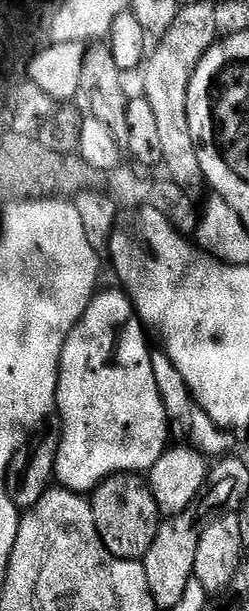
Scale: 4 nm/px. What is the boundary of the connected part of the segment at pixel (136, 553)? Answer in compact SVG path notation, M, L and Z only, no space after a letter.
M138 473L113 475L94 488L92 502L98 532L108 550L117 559L145 560L164 522L164 512L158 508L149 482Z

